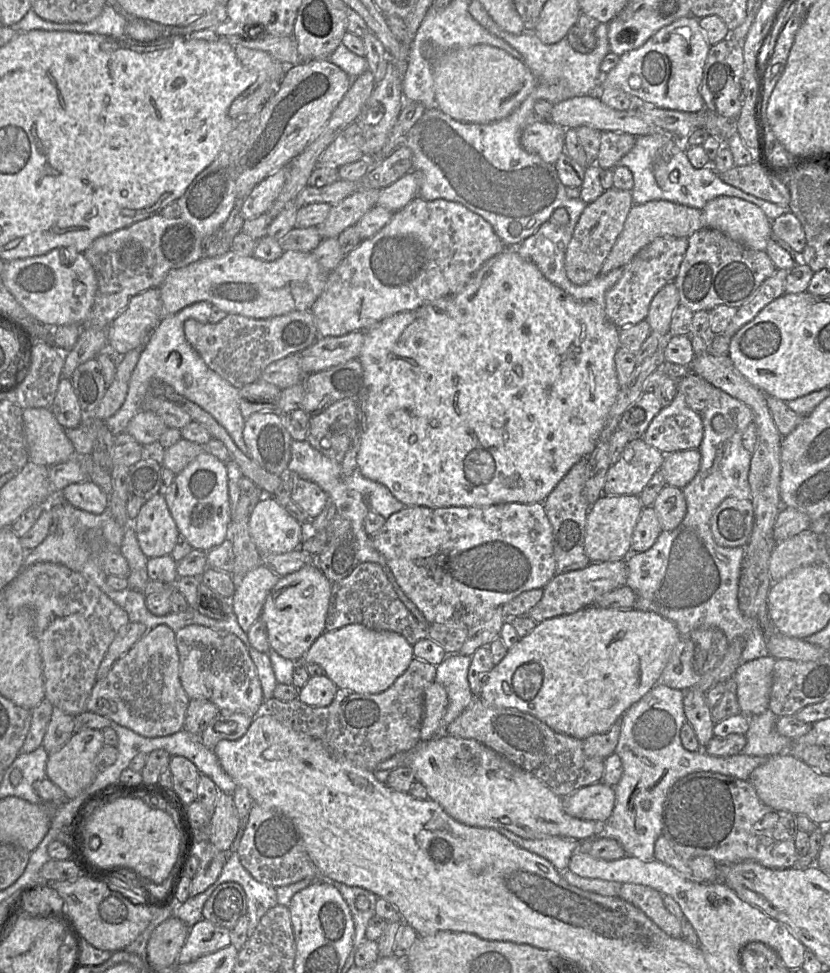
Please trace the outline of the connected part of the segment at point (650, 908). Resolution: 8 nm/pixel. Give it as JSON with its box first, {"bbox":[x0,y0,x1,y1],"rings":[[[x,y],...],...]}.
{"bbox":[561,869,682,938],"rings":[[[569,869],[561,873],[569,885],[601,896],[620,898],[640,909],[668,936],[682,938],[680,920],[666,909],[663,895],[657,890],[640,884],[584,878]]]}

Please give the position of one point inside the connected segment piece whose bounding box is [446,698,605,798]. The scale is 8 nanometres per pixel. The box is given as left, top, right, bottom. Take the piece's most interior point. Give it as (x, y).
(558, 760)

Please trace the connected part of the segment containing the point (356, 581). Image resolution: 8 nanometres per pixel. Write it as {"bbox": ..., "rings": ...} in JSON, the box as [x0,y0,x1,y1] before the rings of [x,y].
{"bbox":[325,563,428,644],"rings":[[[359,563],[340,581],[333,582],[325,621],[325,630],[334,631],[350,624],[361,624],[369,629],[392,631],[402,635],[409,644],[428,637],[428,624],[421,623],[398,598],[381,565]]]}

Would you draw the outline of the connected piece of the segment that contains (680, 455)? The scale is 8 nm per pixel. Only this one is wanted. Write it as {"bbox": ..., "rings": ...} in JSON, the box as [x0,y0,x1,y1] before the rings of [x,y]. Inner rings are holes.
{"bbox":[660,449,701,488],"rings":[[[690,449],[666,454],[660,468],[666,485],[684,488],[698,473],[701,454],[698,449]]]}

